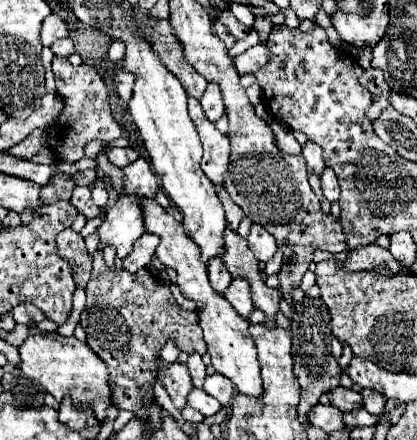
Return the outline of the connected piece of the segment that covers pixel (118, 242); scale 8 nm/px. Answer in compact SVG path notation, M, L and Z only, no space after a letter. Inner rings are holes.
M121 196L105 214L103 224L97 228L101 244L113 246L119 258L131 252L133 242L145 232L141 224L141 212L137 206L137 196Z

